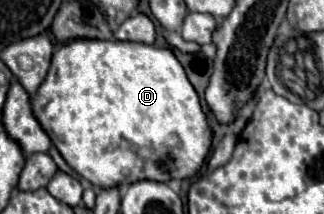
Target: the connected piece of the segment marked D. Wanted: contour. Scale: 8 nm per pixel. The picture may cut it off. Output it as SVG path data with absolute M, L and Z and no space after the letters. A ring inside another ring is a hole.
M72 39L68 43L62 43L52 55L52 65L48 69L48 75L44 77L44 81L38 87L36 95L30 97L30 105L32 105L32 113L34 113L36 121L46 131L46 135L50 137L54 147L62 153L64 161L74 171L78 171L80 177L88 179L94 187L102 187L102 189L116 187L116 185L122 185L122 183L130 185L130 183L140 181L140 179L152 179L152 181L168 183L170 179L192 177L202 167L202 163L204 163L204 159L206 159L206 155L210 151L210 143L212 143L212 135L210 135L208 121L206 121L206 115L202 111L200 99L198 99L194 87L190 85L182 65L174 57L174 53L170 49L166 49L166 47L134 43L134 41L104 41L104 39ZM130 145L134 145L136 151L132 151Z

